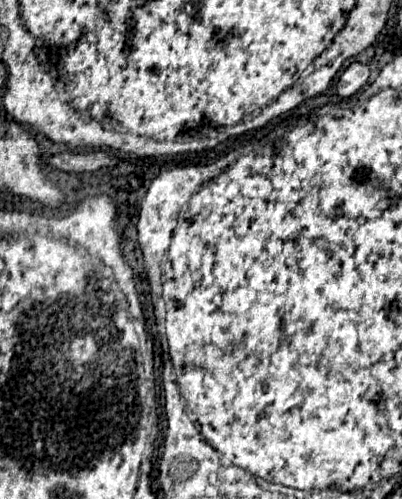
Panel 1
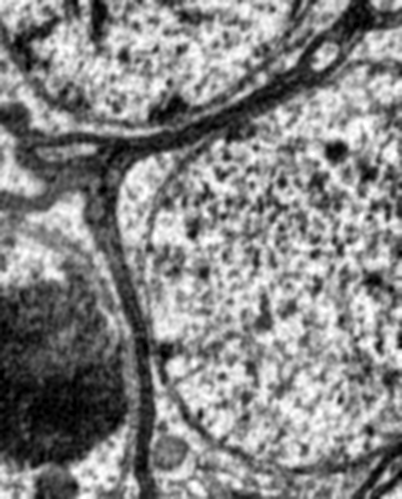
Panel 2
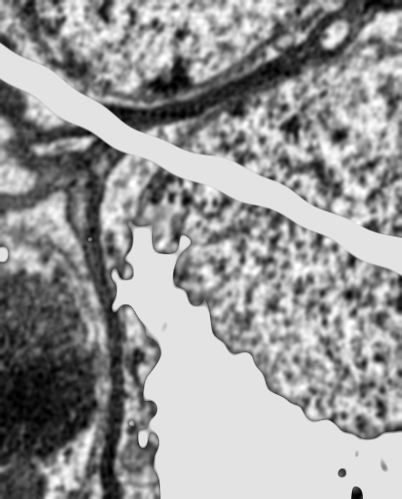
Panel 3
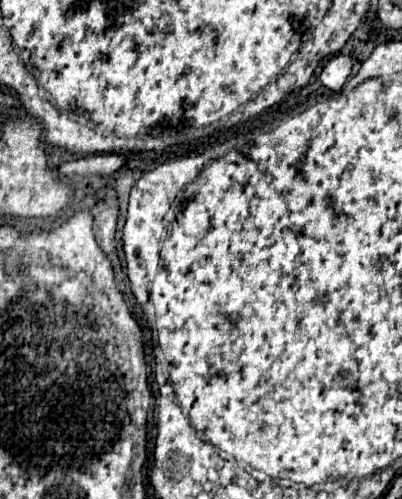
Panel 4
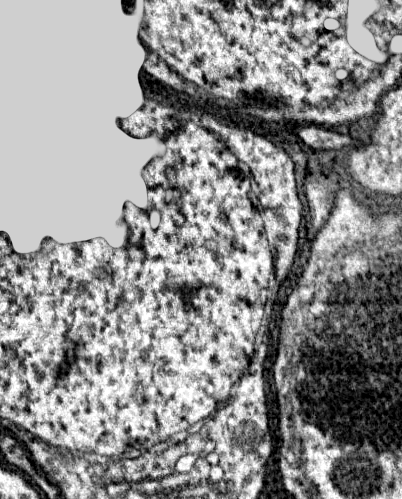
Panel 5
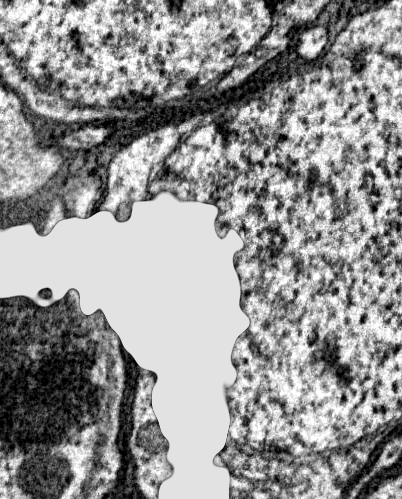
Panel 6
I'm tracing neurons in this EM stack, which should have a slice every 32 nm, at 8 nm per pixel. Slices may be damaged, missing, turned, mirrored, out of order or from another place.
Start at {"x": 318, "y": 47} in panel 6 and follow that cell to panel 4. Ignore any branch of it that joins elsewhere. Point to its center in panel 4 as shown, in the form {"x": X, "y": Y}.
{"x": 336, "y": 72}

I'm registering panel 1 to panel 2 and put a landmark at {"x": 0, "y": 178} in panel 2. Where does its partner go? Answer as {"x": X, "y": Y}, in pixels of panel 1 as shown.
{"x": 24, "y": 188}

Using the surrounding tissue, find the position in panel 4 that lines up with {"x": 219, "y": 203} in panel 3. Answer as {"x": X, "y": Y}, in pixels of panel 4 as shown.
{"x": 243, "y": 217}

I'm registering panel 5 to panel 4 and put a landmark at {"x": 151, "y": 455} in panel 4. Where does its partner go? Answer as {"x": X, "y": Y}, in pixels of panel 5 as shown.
{"x": 270, "y": 427}

